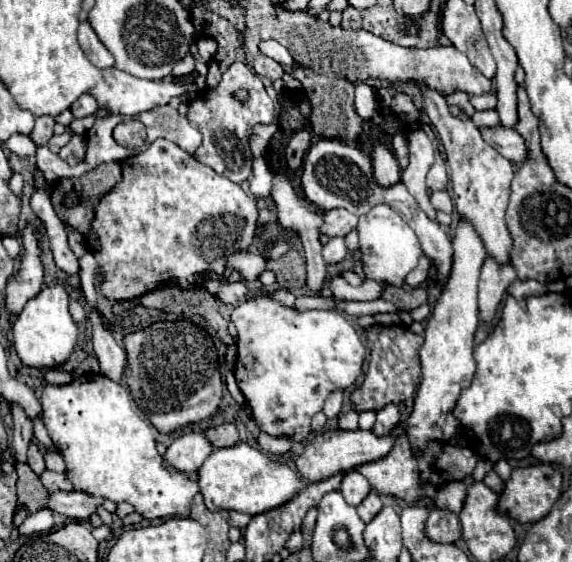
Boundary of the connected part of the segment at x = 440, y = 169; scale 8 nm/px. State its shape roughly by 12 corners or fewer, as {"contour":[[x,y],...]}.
{"contour":[[444,160],[436,162],[428,172],[426,184],[430,192],[446,190],[448,174]]}

